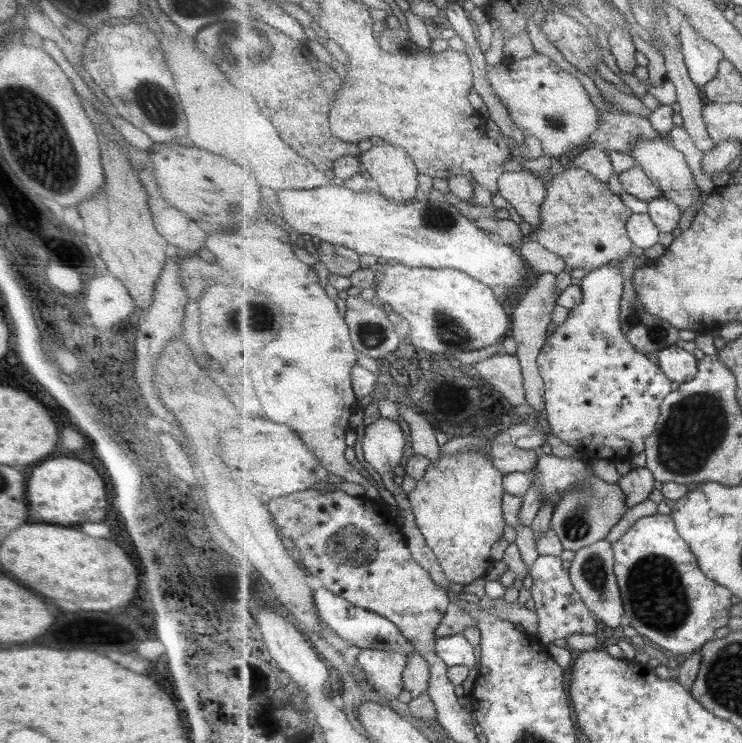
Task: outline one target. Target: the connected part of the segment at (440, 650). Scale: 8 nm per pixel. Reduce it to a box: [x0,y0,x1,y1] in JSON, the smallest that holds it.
[435,633,475,670]

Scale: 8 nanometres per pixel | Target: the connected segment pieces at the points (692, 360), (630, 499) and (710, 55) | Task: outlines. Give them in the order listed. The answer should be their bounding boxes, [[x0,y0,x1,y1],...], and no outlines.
[[658,345,700,385],[618,466,655,510],[678,17,726,88]]

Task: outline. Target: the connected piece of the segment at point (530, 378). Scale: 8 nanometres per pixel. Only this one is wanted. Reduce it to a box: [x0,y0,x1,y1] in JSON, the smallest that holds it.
[511,272,558,416]

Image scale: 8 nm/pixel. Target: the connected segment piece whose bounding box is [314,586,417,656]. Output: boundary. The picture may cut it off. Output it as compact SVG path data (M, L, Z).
M321 587L314 590L315 605L319 611L319 619L325 626L331 628L347 646L357 646L362 650L379 650L383 652L403 652L404 654L417 654L415 644L403 636L398 625L386 616L371 612L366 608L355 606L342 596L337 596L330 589Z

